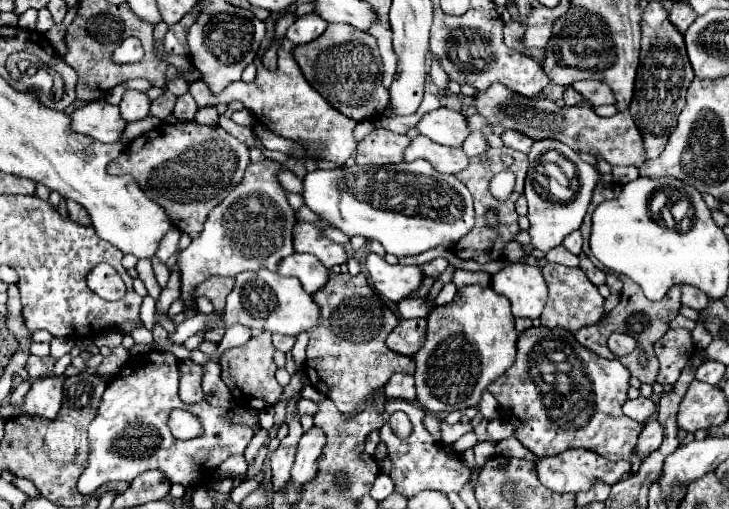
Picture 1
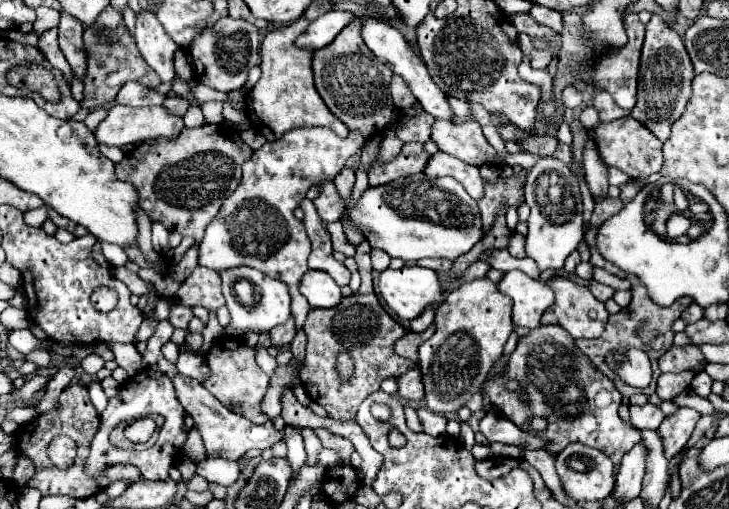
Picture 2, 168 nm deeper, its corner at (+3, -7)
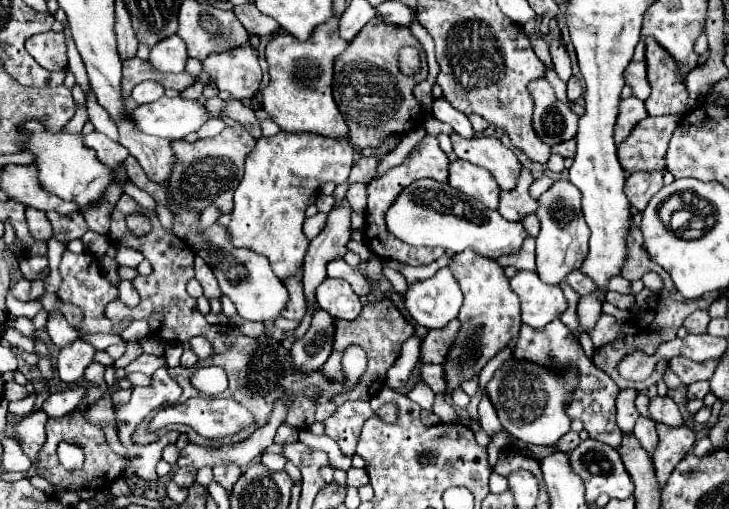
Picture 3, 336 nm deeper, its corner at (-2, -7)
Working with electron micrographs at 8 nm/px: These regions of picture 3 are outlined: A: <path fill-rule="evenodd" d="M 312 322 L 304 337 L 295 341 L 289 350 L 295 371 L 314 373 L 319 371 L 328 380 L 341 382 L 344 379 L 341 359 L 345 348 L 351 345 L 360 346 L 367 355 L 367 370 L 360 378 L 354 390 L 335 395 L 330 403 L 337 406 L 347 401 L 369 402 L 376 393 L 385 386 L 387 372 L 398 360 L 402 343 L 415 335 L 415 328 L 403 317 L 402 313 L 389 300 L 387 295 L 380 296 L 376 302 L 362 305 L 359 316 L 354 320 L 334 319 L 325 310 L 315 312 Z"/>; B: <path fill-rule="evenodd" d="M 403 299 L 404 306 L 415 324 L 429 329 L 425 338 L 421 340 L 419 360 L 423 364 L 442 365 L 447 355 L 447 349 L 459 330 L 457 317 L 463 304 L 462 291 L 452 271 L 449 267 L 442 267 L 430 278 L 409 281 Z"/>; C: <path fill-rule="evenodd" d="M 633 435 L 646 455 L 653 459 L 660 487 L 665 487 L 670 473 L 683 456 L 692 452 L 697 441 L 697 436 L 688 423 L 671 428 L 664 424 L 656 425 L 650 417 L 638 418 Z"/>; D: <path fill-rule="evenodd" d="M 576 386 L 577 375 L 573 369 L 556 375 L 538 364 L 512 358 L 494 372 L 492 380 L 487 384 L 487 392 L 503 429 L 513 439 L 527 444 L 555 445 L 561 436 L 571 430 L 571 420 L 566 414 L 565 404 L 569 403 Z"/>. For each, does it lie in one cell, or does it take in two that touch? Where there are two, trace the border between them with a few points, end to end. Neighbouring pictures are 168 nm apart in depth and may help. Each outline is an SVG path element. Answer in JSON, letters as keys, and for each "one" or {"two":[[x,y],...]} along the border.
{"A":{"two":[[335,319],[333,321],[332,346],[327,360],[319,370]]},"B":{"two":[[456,319],[450,320],[442,327],[429,329]]},"C":{"two":[[657,425],[655,429],[658,442],[653,458]]},"D":"one"}

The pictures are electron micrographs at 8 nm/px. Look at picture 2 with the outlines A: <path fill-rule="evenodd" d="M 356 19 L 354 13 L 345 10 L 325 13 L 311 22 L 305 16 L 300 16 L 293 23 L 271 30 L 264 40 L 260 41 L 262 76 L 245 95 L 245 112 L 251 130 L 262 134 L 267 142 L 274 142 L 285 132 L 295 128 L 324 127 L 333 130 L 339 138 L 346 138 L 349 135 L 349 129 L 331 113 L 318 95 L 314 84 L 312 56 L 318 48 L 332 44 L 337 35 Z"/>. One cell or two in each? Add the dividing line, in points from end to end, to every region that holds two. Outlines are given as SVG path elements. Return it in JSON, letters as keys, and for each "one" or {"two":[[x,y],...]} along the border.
{"A":{"two":[[310,22],[295,42],[301,47],[308,47],[314,50]]}}

